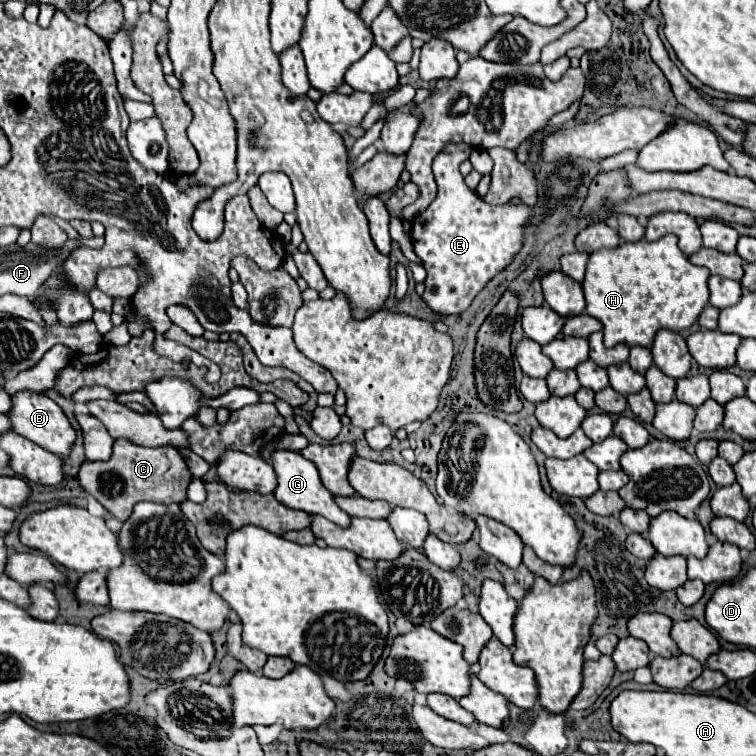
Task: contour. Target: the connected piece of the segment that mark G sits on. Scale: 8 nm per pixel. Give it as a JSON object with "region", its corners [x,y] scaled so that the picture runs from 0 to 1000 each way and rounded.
{"region":[[[364,595],[358,601],[358,614],[364,619],[366,627],[366,646],[364,646],[364,659],[374,667],[380,667],[382,672],[390,675],[401,675],[409,680],[425,680],[433,688],[448,693],[448,696],[462,696],[464,683],[456,680],[440,661],[440,653],[425,640],[422,635],[422,624],[417,622],[417,616],[411,616],[411,611],[406,611],[396,598],[385,598],[385,595]]]}

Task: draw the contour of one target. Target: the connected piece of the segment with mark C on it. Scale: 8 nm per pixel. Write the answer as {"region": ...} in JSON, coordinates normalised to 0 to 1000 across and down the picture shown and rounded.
{"region":[[[152,582],[149,603],[142,611],[110,611],[102,635],[126,661],[131,661],[144,680],[168,688],[179,664],[197,661],[208,667],[239,667],[247,661],[247,643],[255,630],[229,590],[189,593],[168,582]]]}

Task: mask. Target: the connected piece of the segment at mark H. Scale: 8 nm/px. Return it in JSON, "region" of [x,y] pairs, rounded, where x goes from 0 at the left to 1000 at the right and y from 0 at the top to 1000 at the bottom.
{"region":[[[890,310],[869,320],[824,320],[811,331],[790,331],[779,339],[771,370],[776,415],[798,429],[798,455],[861,458],[869,437],[906,437],[922,426],[927,410],[938,399],[935,354],[917,352],[897,328]]]}

